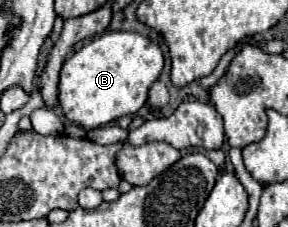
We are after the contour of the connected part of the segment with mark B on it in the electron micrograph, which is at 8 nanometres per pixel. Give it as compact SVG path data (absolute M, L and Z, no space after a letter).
M107 31L75 51L61 69L59 105L67 119L85 129L113 123L123 115L137 113L151 85L163 71L163 51L157 41L131 31Z

